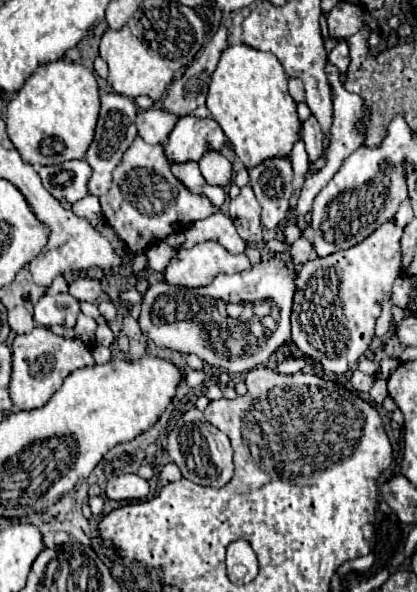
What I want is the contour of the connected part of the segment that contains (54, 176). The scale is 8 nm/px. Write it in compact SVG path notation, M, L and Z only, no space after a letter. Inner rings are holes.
M73 160L59 166L39 166L37 168L43 186L57 198L65 202L79 202L89 194L91 166L85 160Z

